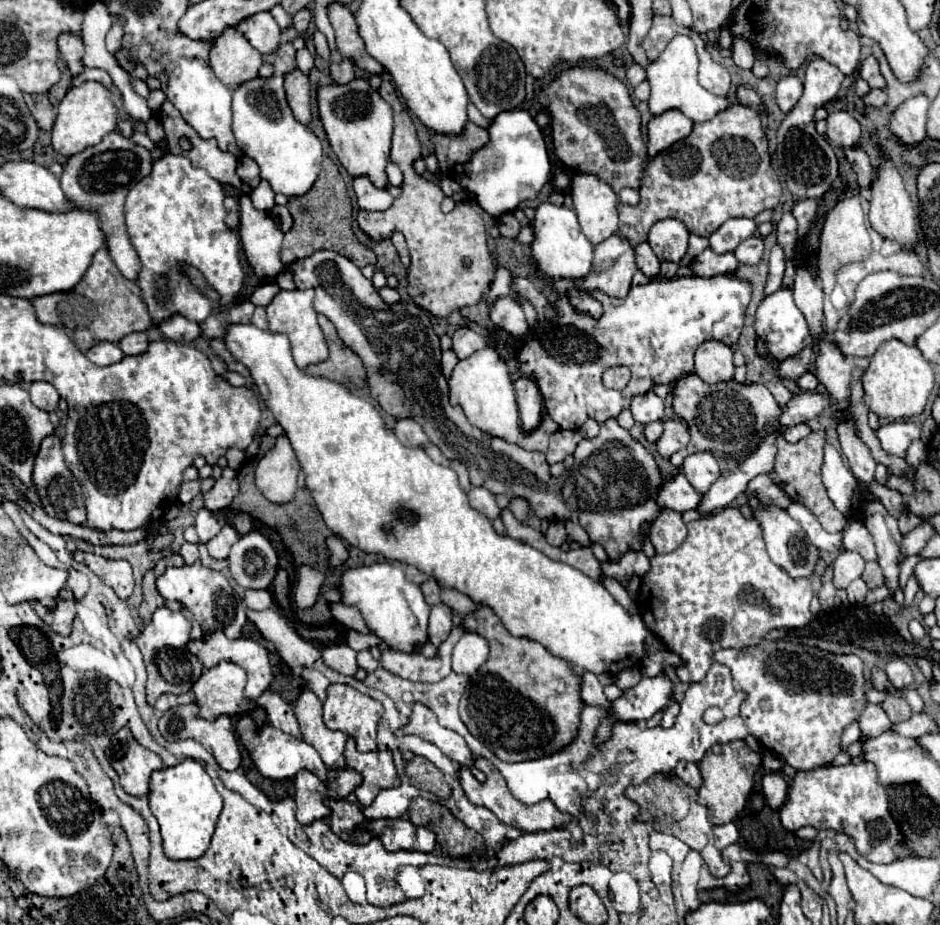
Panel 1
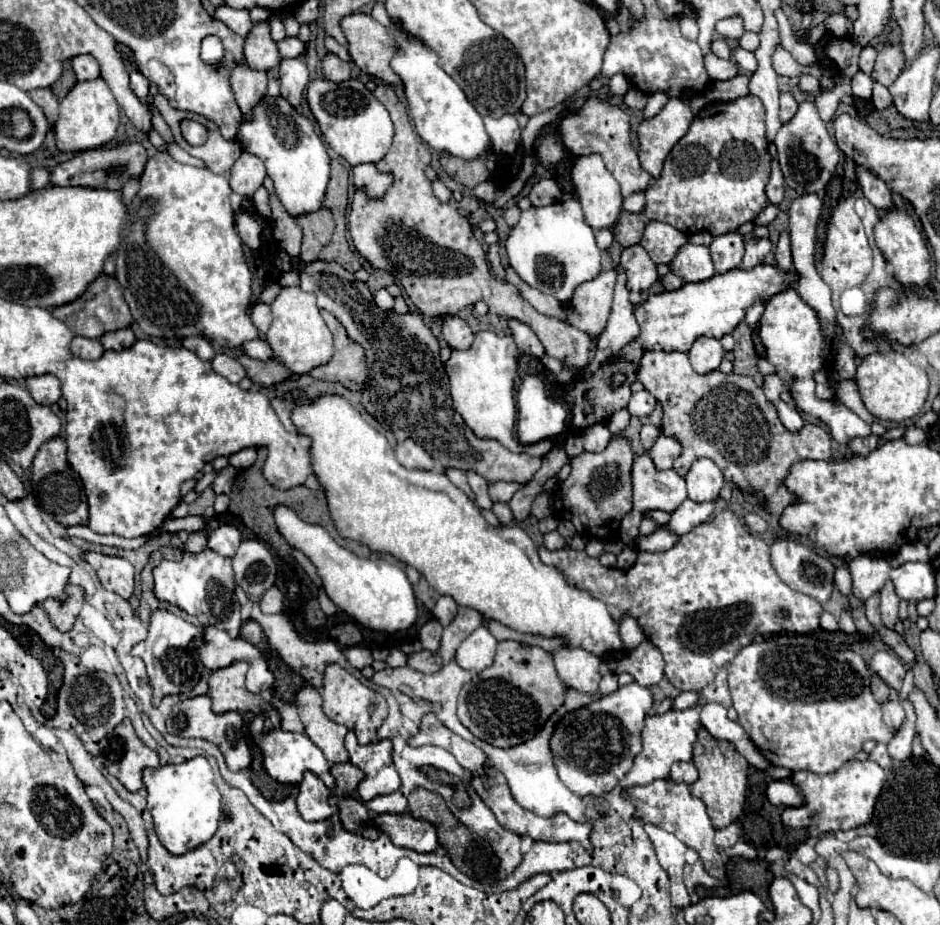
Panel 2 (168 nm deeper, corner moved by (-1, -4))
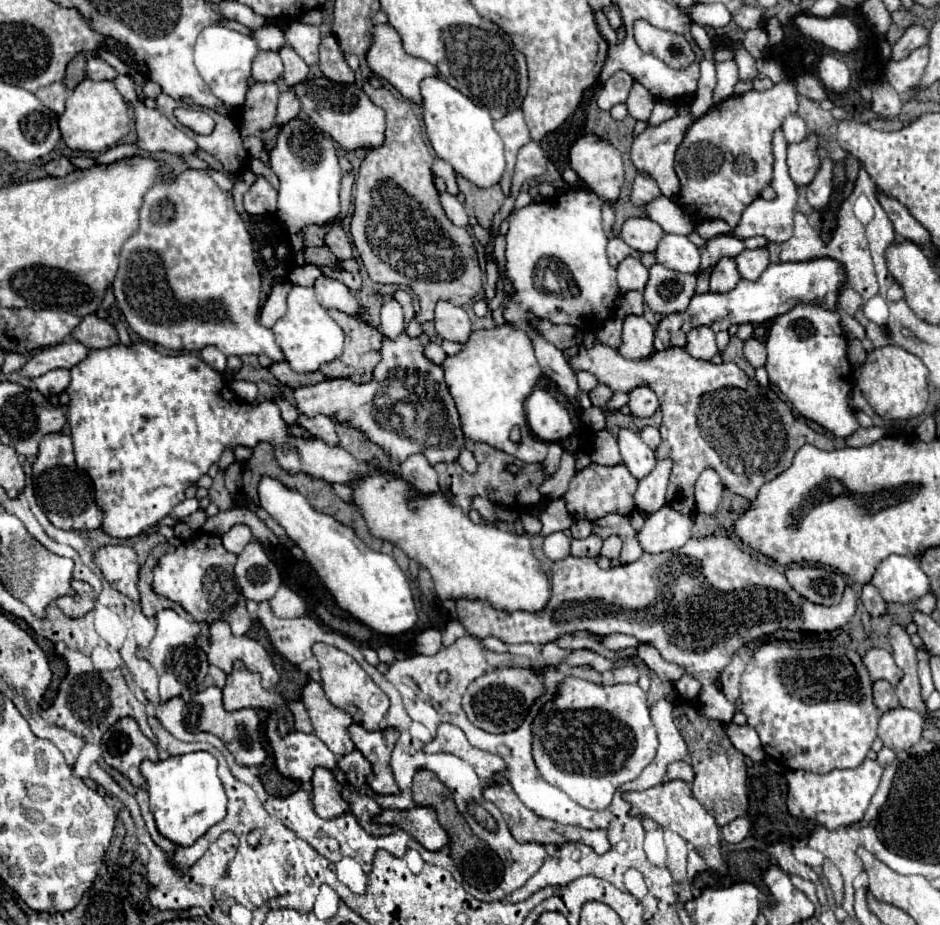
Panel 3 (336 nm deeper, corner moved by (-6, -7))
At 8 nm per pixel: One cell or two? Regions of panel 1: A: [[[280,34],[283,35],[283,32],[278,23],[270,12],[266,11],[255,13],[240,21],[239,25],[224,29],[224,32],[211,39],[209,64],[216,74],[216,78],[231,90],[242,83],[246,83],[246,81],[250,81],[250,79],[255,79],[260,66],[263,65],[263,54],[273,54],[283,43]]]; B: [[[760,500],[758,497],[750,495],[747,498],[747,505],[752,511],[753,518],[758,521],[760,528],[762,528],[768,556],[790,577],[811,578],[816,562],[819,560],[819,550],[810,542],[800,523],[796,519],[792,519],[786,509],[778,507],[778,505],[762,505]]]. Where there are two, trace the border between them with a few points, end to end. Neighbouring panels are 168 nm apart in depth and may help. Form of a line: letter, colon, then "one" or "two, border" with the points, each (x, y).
A: two, border (235, 28), (255, 48), (263, 53)
B: one

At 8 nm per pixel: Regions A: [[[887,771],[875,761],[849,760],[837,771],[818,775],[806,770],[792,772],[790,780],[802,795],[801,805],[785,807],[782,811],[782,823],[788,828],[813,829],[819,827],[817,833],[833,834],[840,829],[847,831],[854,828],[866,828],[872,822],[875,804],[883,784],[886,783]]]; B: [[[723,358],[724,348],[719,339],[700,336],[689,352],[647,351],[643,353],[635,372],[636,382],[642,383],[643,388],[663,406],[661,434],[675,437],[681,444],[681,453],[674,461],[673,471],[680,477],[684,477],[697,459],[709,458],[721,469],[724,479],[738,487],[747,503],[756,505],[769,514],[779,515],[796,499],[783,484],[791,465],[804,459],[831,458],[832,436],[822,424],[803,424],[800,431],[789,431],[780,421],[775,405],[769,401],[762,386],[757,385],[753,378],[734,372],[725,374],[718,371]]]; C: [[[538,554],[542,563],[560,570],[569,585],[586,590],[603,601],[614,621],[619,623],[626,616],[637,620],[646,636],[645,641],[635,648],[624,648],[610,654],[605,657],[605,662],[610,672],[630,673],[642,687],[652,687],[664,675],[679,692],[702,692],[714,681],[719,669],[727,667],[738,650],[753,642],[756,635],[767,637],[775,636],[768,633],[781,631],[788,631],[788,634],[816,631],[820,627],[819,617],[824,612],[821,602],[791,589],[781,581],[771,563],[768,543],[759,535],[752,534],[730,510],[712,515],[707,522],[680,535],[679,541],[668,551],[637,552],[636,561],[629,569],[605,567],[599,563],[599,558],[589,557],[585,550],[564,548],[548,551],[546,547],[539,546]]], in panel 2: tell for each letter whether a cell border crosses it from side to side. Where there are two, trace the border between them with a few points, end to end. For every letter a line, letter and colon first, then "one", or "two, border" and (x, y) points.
A: one
B: two, border (688, 352), (687, 356), (690, 364), (699, 373), (717, 370)
C: two, border (646, 639), (660, 652), (663, 662), (663, 674)

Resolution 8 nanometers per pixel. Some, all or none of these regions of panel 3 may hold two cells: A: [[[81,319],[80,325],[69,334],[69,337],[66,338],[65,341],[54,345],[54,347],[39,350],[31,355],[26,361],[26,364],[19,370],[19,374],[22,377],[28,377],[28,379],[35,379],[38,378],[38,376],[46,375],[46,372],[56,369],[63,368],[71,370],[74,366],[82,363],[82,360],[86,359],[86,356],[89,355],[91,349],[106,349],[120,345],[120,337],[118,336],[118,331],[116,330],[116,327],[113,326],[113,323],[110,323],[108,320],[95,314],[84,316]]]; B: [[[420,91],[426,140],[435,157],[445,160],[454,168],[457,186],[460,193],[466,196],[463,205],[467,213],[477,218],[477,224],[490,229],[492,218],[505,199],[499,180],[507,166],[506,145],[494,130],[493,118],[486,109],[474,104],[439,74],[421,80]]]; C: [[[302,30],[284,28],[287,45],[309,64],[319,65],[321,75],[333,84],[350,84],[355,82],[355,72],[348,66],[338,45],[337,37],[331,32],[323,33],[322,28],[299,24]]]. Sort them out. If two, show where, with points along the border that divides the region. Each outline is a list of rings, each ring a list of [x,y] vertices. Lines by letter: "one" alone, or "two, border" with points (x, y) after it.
A: two, border (69, 337), (81, 341), (90, 349)
B: two, border (455, 174), (463, 175), (481, 187), (498, 183)
C: two, border (322, 32), (318, 47), (317, 63)

